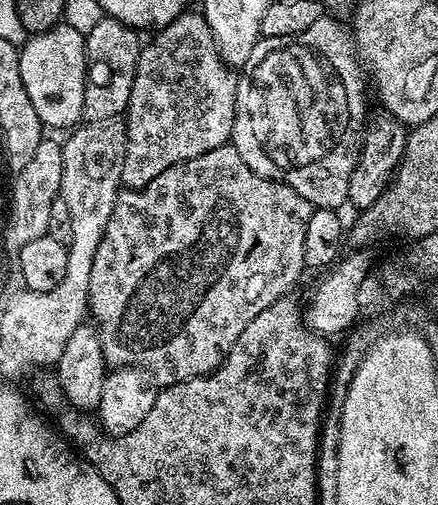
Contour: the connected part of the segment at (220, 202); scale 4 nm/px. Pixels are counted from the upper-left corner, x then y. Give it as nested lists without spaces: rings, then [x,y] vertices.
[[[230,143],[213,147],[213,151],[205,151],[193,159],[177,163],[169,167],[169,171],[161,171],[161,175],[157,175],[157,179],[153,179],[153,183],[149,183],[144,189],[120,192],[111,221],[103,233],[103,242],[97,247],[93,271],[89,271],[87,292],[87,307],[90,316],[95,316],[93,324],[99,330],[101,351],[108,366],[142,369],[159,387],[175,385],[178,381],[188,381],[214,371],[226,359],[233,343],[237,343],[241,331],[245,331],[245,327],[249,327],[249,323],[253,323],[253,319],[257,319],[257,315],[261,315],[265,307],[288,296],[295,280],[305,273],[305,227],[309,227],[312,208],[307,198],[297,195],[297,191],[284,181],[274,181],[253,172]]]

